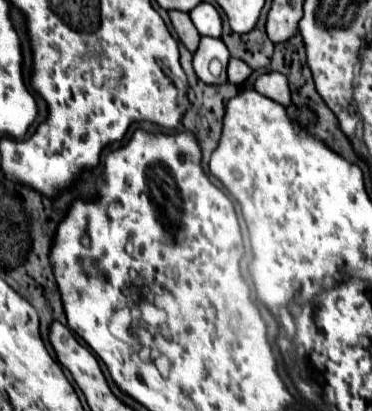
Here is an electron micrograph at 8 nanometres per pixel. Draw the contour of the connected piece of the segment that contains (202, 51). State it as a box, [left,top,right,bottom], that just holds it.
[193,37,229,83]

